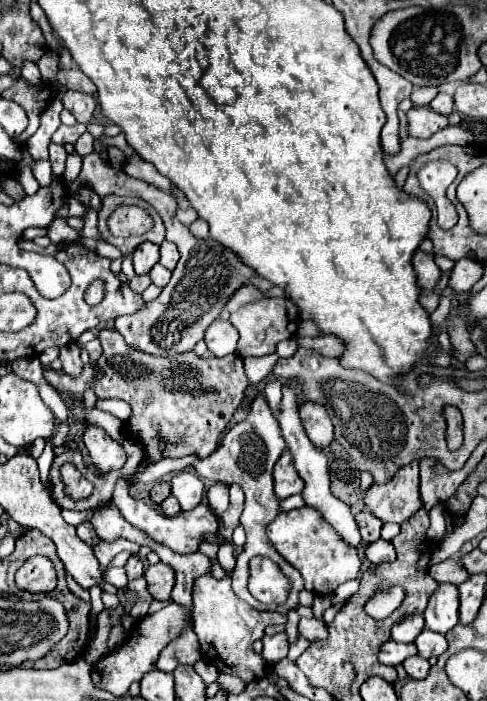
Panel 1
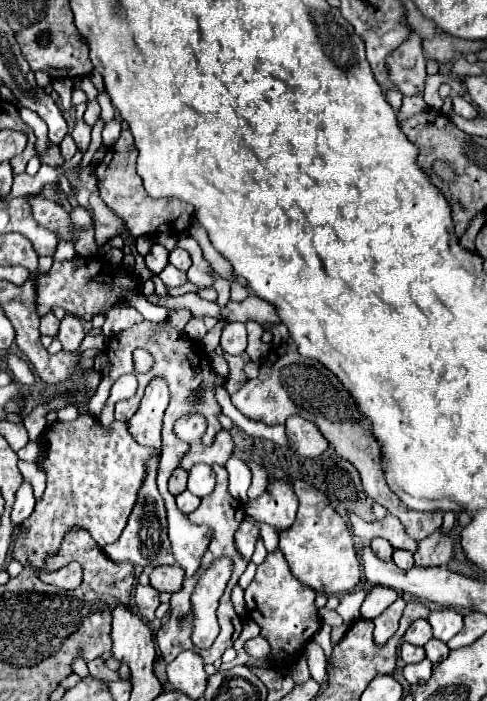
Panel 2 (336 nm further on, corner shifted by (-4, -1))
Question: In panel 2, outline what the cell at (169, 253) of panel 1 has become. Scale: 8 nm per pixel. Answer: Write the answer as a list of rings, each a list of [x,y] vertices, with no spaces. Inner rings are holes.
[[[174,248],[170,252],[170,264],[176,266],[178,270],[188,270],[190,268],[190,254],[182,248]]]

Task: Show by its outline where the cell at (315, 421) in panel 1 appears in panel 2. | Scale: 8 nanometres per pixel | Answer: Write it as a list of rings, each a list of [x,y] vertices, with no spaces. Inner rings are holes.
[[[290,416],[290,420],[286,420],[286,434],[290,448],[304,458],[316,458],[328,448],[328,440],[322,436],[316,424],[300,416]]]

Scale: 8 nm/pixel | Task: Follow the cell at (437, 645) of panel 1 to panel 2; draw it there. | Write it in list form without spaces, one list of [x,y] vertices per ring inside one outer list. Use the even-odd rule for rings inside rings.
[[[436,638],[428,640],[428,642],[424,644],[424,650],[426,650],[426,658],[428,658],[432,664],[442,662],[442,660],[448,656],[448,652],[450,652],[450,648],[448,648],[442,640],[436,640]]]

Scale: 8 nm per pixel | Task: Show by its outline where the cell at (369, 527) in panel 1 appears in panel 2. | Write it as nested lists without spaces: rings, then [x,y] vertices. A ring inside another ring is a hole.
[[[374,538],[372,542],[370,542],[370,548],[374,550],[374,554],[378,556],[378,558],[382,558],[382,560],[390,560],[392,558],[392,546],[390,546],[390,542],[388,540],[382,540],[382,538]]]

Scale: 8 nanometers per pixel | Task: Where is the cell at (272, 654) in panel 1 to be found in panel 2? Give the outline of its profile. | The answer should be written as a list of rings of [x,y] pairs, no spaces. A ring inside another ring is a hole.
[[[256,636],[252,640],[248,640],[244,644],[244,650],[252,656],[252,658],[258,658],[258,660],[266,660],[270,656],[270,644],[264,636]]]

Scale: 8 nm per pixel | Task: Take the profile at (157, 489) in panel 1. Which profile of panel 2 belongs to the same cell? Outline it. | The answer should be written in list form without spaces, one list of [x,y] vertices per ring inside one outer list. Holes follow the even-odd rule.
[[[176,468],[168,480],[168,490],[176,496],[180,492],[186,490],[186,478],[188,478],[188,472],[182,470],[182,468]]]

